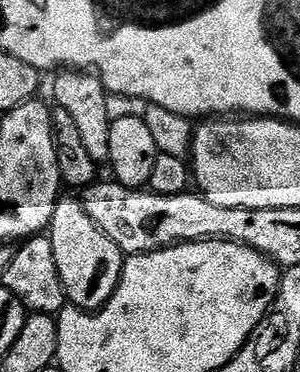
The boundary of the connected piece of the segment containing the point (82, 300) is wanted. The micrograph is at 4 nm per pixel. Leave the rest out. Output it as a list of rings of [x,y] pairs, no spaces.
[[[78,196],[67,197],[55,202],[51,216],[49,236],[53,243],[53,259],[57,259],[57,275],[61,275],[63,289],[67,292],[68,302],[80,311],[98,311],[117,291],[123,274],[125,255],[97,223],[85,211]]]

